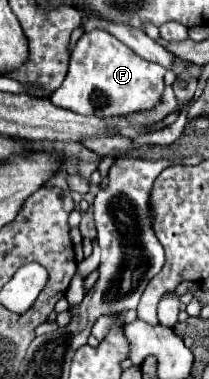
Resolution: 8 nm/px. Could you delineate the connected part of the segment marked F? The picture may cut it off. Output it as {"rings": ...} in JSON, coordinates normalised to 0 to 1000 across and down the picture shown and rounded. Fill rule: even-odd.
{"rings":[[[493,79],[397,90],[349,127],[330,195],[292,232],[244,248],[263,280],[359,290],[359,301],[455,301],[474,311],[598,306],[732,285],[780,248],[780,174],[665,153],[627,127]]]}

